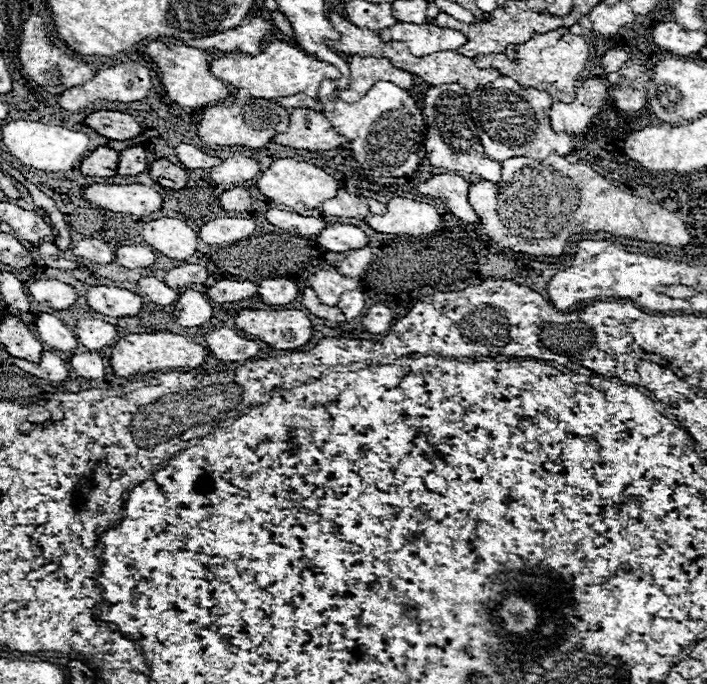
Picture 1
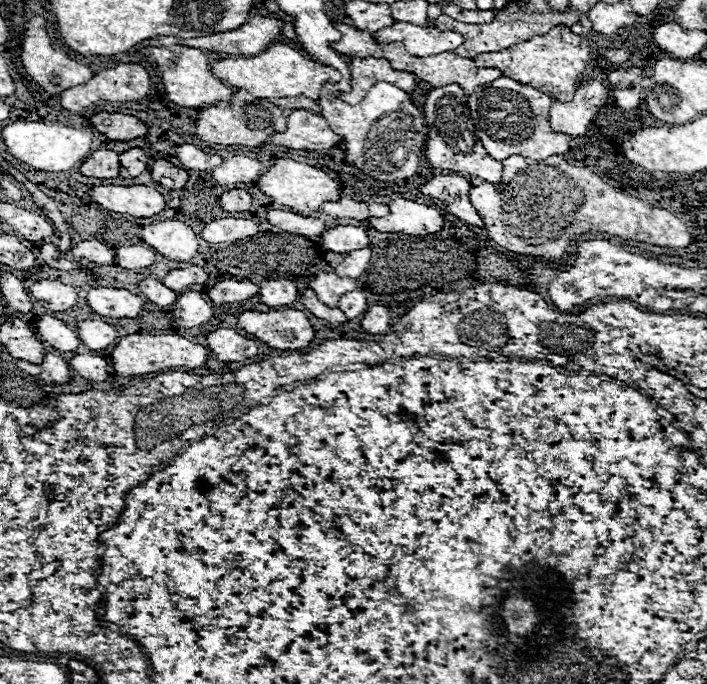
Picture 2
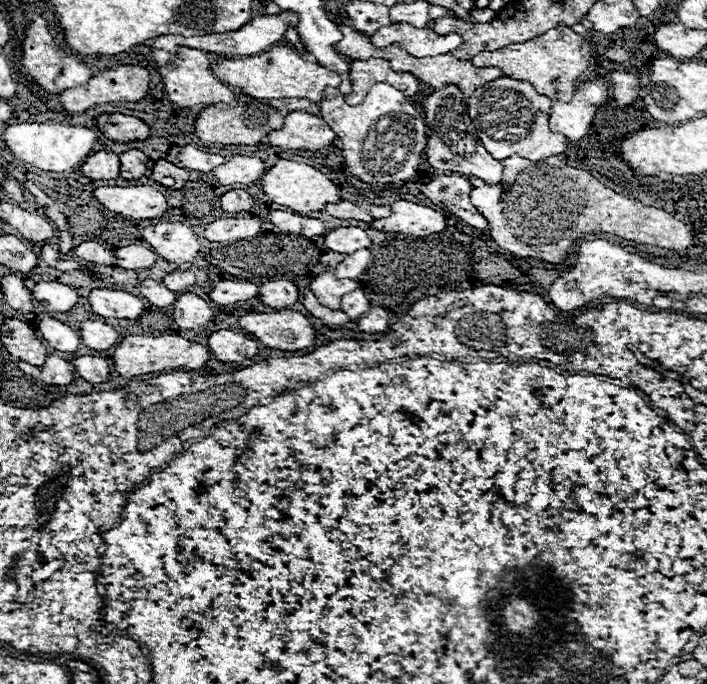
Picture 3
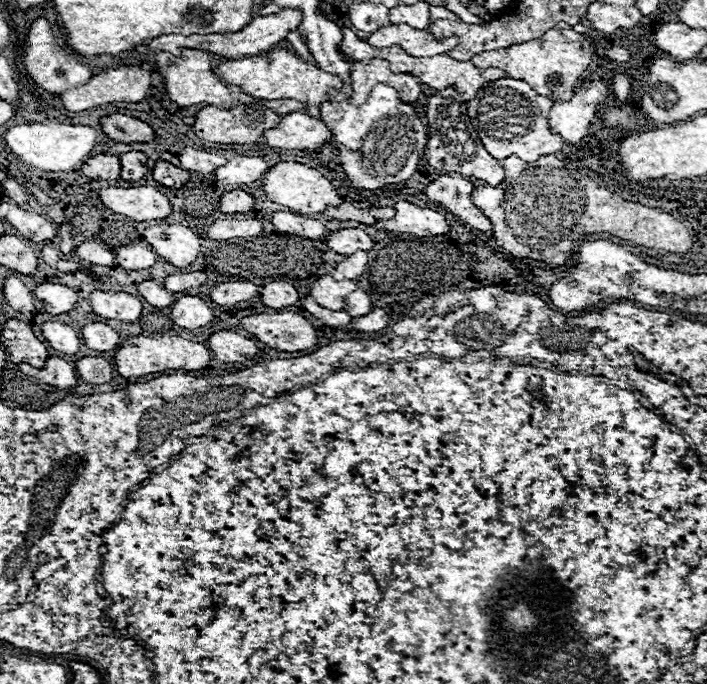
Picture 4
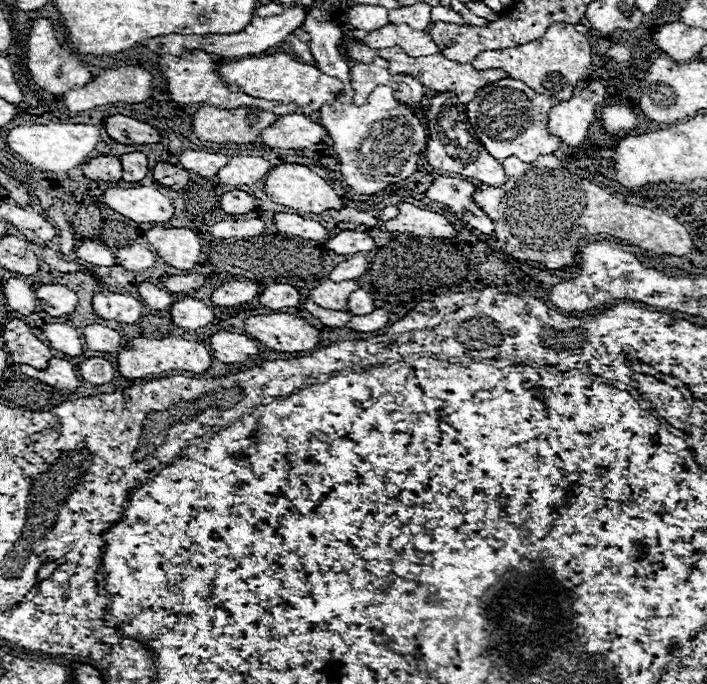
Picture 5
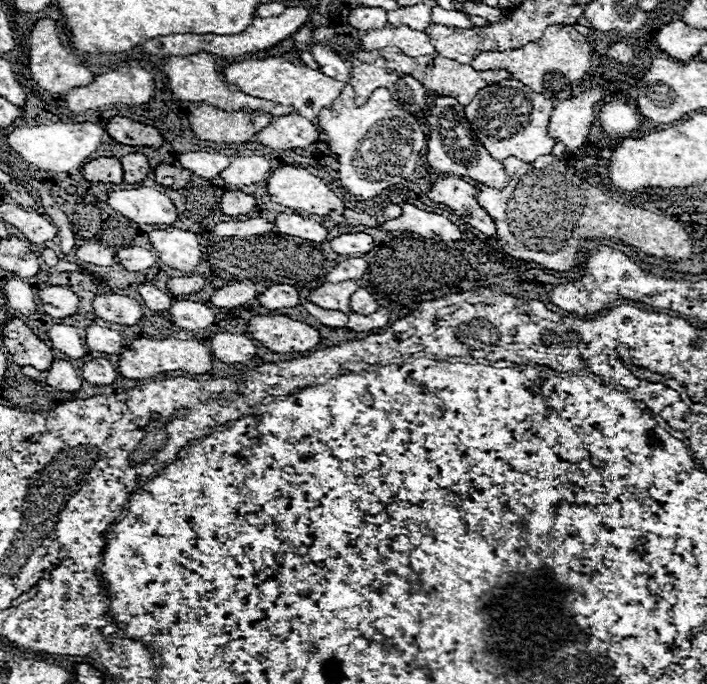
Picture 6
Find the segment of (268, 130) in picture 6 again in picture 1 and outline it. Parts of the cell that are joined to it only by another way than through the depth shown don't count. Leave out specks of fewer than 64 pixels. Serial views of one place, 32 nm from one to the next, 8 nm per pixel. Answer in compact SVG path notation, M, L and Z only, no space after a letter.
M298 108L290 116L290 128L284 134L274 136L274 144L298 148L298 150L334 150L348 144L340 136L332 122L312 108Z

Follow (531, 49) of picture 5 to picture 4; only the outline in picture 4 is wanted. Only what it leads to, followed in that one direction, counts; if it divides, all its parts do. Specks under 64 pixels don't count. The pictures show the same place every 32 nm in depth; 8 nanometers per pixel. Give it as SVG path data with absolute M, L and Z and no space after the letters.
M558 24L556 28L550 28L544 36L526 44L514 44L510 48L500 48L494 52L482 52L472 58L472 64L476 68L502 68L510 78L526 80L538 94L566 102L574 96L574 84L590 64L590 42L584 34L574 32L572 26Z

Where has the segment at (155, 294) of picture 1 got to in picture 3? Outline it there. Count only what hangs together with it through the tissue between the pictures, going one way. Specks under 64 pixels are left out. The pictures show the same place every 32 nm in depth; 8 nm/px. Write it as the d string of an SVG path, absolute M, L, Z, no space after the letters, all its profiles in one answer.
M152 278L140 282L138 290L140 290L140 294L142 294L150 304L154 304L154 306L158 306L158 308L166 308L166 306L174 304L174 300L176 300L176 294L174 294L172 290L168 290L164 284L160 284L160 282L152 280Z

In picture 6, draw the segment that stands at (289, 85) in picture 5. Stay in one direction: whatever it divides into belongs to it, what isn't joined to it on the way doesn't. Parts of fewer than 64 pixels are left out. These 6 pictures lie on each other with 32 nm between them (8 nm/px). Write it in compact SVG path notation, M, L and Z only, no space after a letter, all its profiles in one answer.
M284 54L260 58L260 60L234 62L234 64L228 64L222 70L222 74L226 76L226 82L238 86L248 96L272 100L272 102L278 102L278 104L284 104L284 106L294 106L296 114L306 116L308 120L316 120L318 112L324 106L330 106L334 102L334 98L344 88L344 84L340 80L330 78L330 76L322 74L320 70L312 70L306 64L294 64Z

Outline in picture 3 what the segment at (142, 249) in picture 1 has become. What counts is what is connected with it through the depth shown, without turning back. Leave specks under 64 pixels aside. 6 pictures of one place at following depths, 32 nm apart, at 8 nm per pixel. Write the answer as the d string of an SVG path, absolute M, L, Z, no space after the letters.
M132 244L132 246L122 246L116 250L116 266L126 268L126 270L140 270L140 268L150 268L156 262L156 252L150 250L144 244Z

